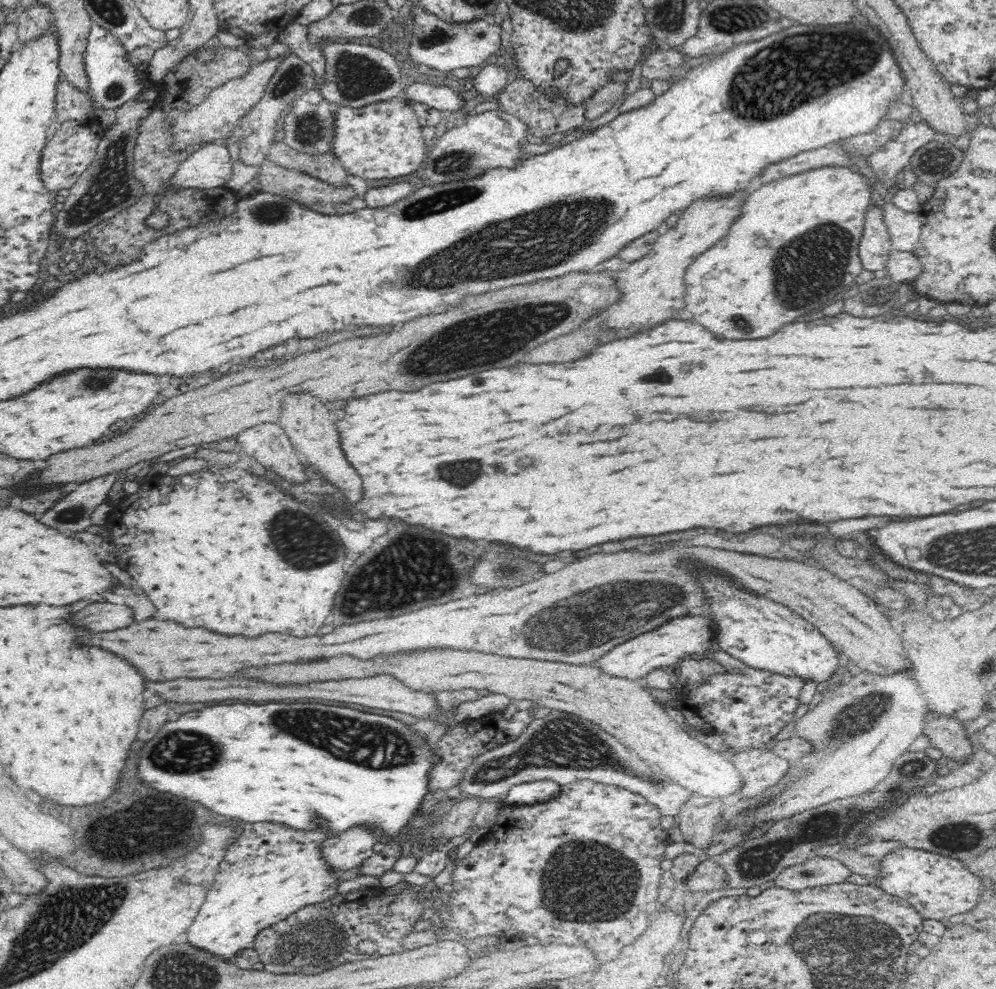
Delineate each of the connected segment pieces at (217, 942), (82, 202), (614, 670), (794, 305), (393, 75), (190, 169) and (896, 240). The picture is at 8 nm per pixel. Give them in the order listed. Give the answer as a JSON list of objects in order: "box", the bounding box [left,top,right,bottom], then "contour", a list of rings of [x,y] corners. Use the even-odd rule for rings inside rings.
[{"box":[188,818,340,959],"contour":[[[314,818],[318,830],[294,830],[278,822],[244,824],[208,892],[206,904],[188,930],[188,941],[202,950],[230,959],[237,950],[253,948],[260,929],[273,925],[306,905],[337,893],[340,872],[322,855],[322,842],[330,838],[326,822]]]},{"box":[52,97,155,241],"contour":[[[132,97],[114,109],[114,120],[103,131],[90,166],[77,176],[63,199],[62,210],[55,213],[52,235],[60,240],[73,241],[85,238],[87,232],[100,222],[112,218],[121,210],[132,206],[136,200],[143,200],[143,186],[133,175],[134,148],[138,138],[138,128],[142,120],[152,112],[155,101]]]},{"box":[592,616,714,681],"contour":[[[680,616],[672,622],[666,622],[654,630],[643,631],[636,638],[630,638],[626,642],[621,642],[618,646],[611,647],[600,658],[592,663],[602,669],[606,674],[618,678],[627,678],[635,681],[639,678],[645,678],[652,670],[656,668],[665,668],[673,670],[677,667],[680,659],[689,654],[698,654],[711,648],[714,641],[711,631],[711,622],[709,618],[686,618]]]},{"box":[686,166,871,340],"contour":[[[824,166],[764,184],[754,194],[747,194],[741,202],[740,214],[730,223],[722,240],[688,266],[686,310],[710,332],[732,340],[746,340],[770,336],[794,318],[836,298],[838,292],[843,292],[863,272],[858,242],[871,201],[868,190],[868,180],[858,173],[856,167]]]},{"box":[319,42,402,108],"contour":[[[320,42],[326,60],[325,81],[319,86],[322,98],[328,100],[332,106],[349,106],[358,108],[368,103],[386,101],[389,98],[401,96],[402,75],[397,62],[390,53],[382,47],[372,45],[358,45],[355,43]]]},{"box":[152,142,231,208],"contour":[[[219,142],[202,145],[178,165],[163,189],[152,196],[152,205],[158,208],[160,200],[168,192],[180,192],[188,188],[202,191],[220,187],[231,176],[230,154],[226,146]]]},{"box":[883,201,922,251],"contour":[[[887,201],[884,206],[883,221],[890,235],[894,251],[913,251],[920,236],[922,217],[915,211],[907,211]]]}]

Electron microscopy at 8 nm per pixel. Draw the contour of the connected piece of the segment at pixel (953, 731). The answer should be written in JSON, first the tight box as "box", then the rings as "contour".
{"box":[923,718,972,761],"contour":[[[938,718],[926,724],[923,733],[931,739],[932,746],[938,747],[949,761],[965,761],[972,756],[969,738],[966,739],[964,731],[967,726],[958,724],[954,718]]]}

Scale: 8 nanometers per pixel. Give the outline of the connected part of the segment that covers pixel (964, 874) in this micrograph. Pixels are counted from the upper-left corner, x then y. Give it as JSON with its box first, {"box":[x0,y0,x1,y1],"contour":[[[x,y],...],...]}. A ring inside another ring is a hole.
{"box":[870,846,980,920],"contour":[[[904,846],[886,854],[880,860],[878,878],[870,882],[886,894],[903,898],[917,910],[922,920],[944,920],[946,917],[968,912],[976,904],[980,892],[980,880],[974,878],[958,860],[936,856],[922,850],[912,850]]]}

